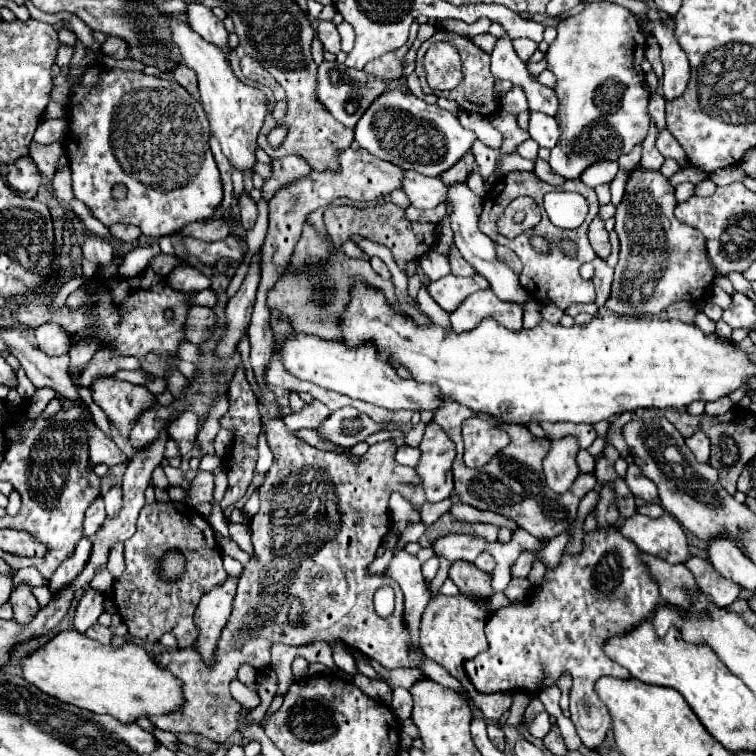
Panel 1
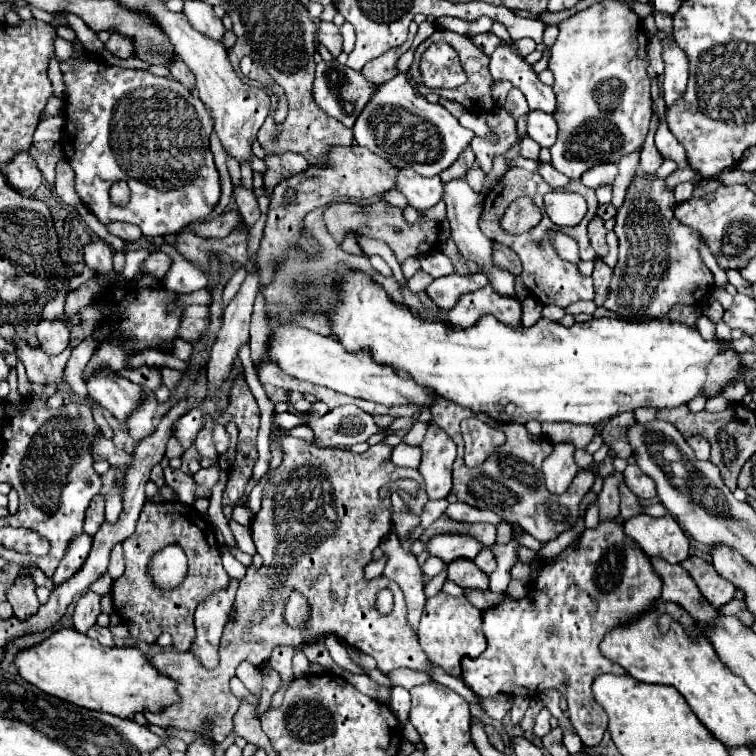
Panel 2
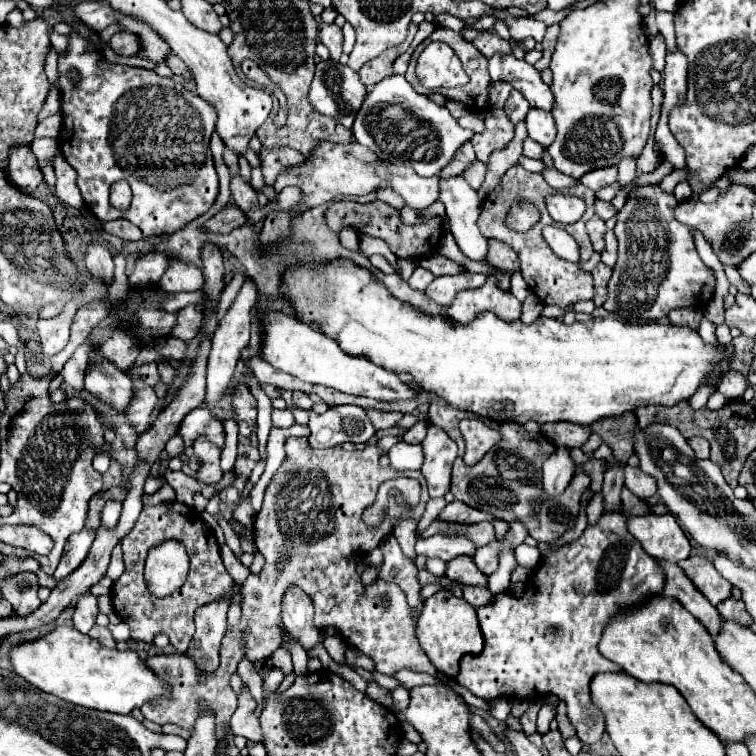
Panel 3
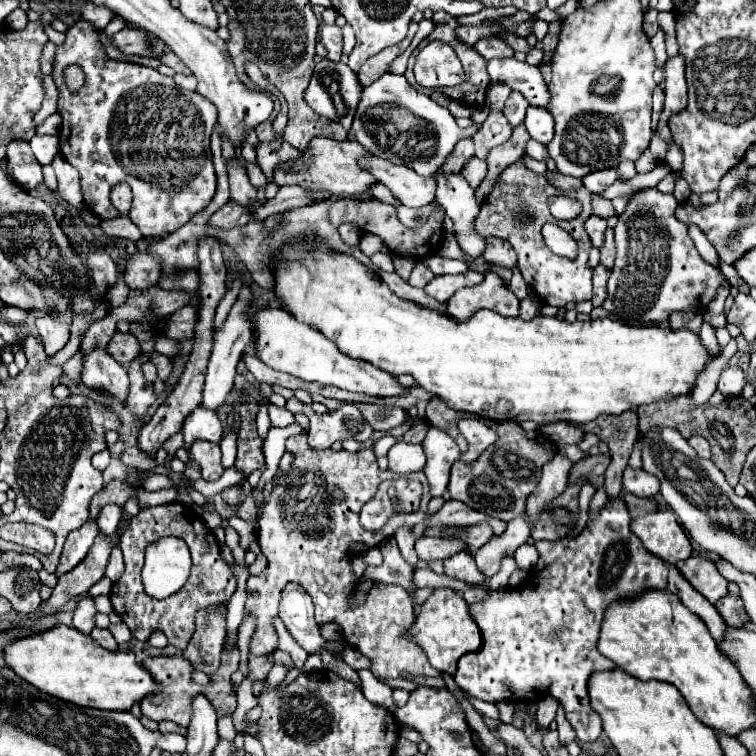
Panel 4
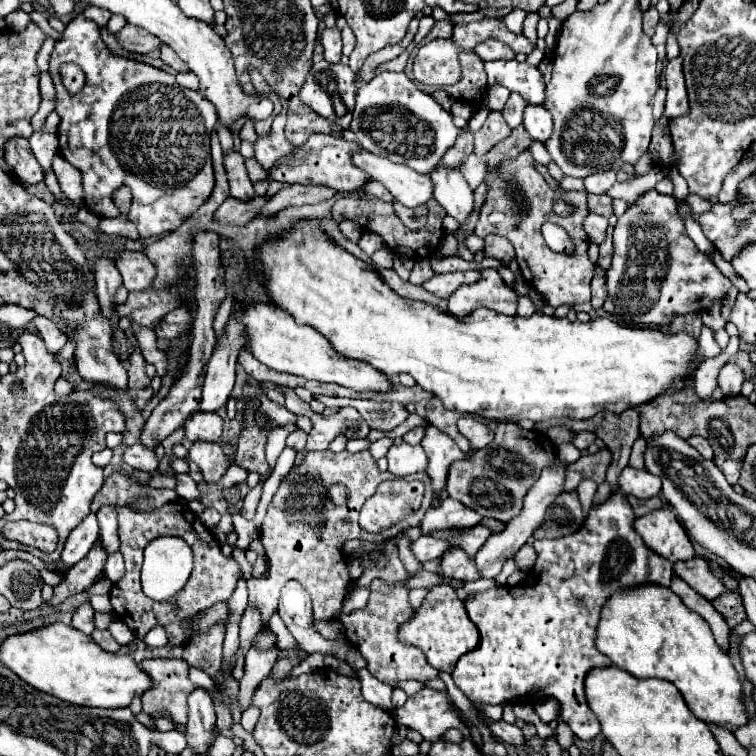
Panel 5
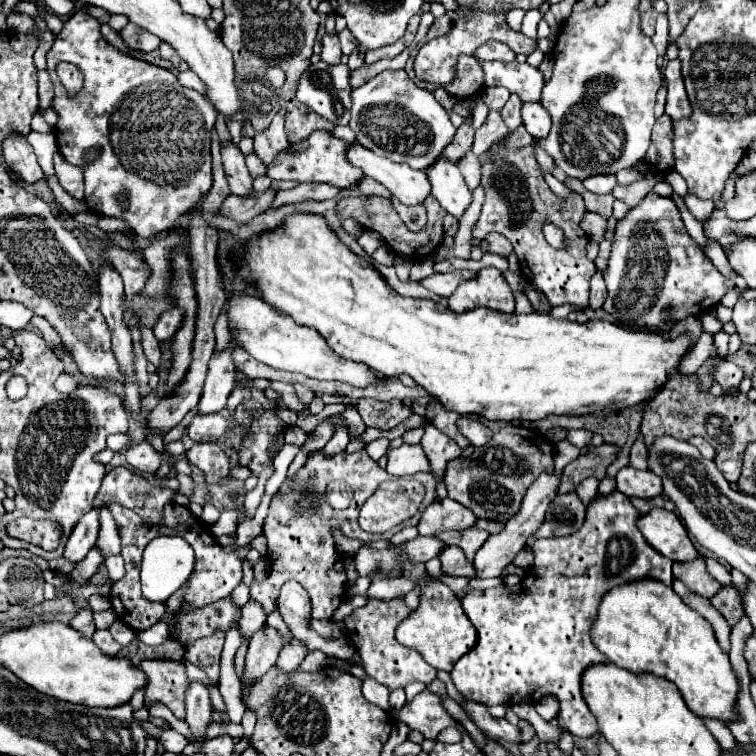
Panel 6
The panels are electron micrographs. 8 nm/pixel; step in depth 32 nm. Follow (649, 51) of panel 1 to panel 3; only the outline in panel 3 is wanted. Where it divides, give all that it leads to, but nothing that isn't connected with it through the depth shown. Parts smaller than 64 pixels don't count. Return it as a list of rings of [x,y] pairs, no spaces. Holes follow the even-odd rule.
[[[660,34],[656,38],[650,38],[650,54],[652,54],[652,66],[654,66],[654,70],[662,72],[664,70],[666,46],[664,46],[664,38]]]

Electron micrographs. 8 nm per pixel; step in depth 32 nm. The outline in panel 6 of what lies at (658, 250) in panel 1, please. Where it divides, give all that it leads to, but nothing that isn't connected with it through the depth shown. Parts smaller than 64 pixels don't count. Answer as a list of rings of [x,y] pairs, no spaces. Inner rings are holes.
[[[656,192],[646,194],[638,206],[630,208],[626,216],[618,220],[604,280],[608,298],[602,308],[612,314],[618,324],[660,332],[668,330],[674,320],[700,314],[708,304],[709,308],[718,304],[722,296],[734,288],[734,282],[724,278],[688,236],[674,200],[670,196],[658,196]],[[662,310],[672,314],[662,320]]]

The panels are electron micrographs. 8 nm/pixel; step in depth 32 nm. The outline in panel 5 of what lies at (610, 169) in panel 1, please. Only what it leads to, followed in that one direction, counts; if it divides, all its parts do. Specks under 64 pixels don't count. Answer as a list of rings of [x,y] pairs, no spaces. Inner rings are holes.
[[[610,170],[610,172],[596,172],[596,174],[590,174],[590,176],[584,178],[584,186],[592,194],[604,194],[614,182],[616,182],[616,172],[614,170]]]

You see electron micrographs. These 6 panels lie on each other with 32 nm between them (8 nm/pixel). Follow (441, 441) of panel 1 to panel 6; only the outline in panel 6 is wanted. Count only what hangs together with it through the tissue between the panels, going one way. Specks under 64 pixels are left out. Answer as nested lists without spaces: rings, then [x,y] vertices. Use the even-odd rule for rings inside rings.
[[[426,424],[424,426],[424,438],[422,438],[422,448],[430,460],[430,474],[436,478],[436,482],[444,480],[444,472],[446,472],[446,464],[454,458],[462,456],[462,450],[458,448],[458,444],[448,438],[444,432],[436,430],[436,426]]]

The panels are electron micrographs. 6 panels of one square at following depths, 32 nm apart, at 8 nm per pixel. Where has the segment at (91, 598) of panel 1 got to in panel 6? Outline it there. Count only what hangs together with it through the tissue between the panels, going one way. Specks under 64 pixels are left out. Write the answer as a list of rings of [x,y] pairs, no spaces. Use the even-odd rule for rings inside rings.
[[[86,606],[86,608],[80,608],[78,612],[76,612],[76,616],[72,618],[72,622],[70,622],[70,626],[72,628],[76,628],[76,630],[80,630],[84,636],[92,636],[92,632],[96,632],[96,628],[94,628],[94,620],[92,620],[92,610]]]

